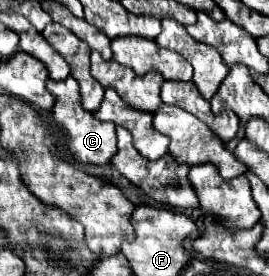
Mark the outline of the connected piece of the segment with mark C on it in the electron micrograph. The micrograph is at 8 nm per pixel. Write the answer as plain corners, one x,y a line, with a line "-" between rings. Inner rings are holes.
69,75
65,81
47,81
47,89
57,97
57,103
53,107
53,119
57,127
65,133
65,139
69,141
69,151
73,157
81,163
93,163
93,165
107,165
111,157
117,153
117,139
115,139
115,125
95,119
89,111
81,105
79,85

